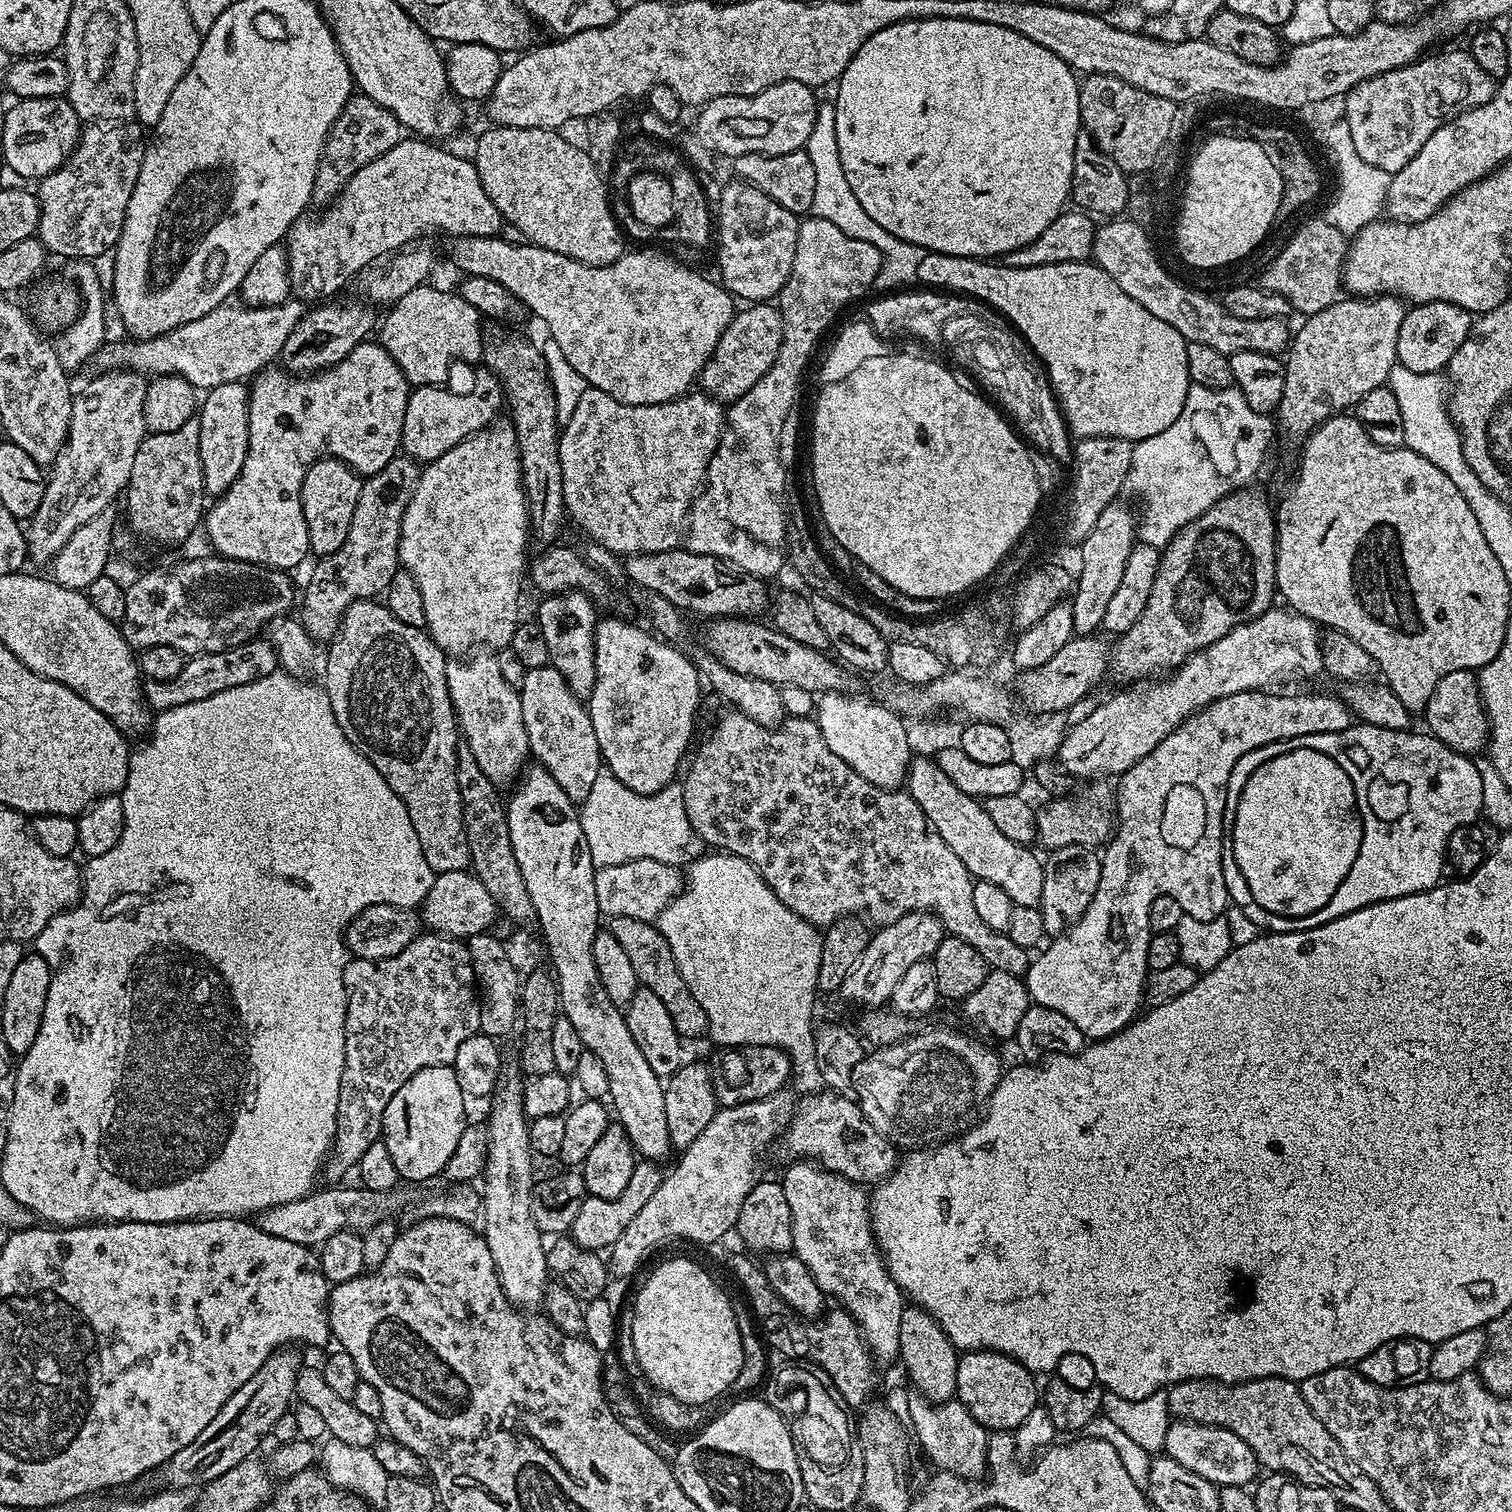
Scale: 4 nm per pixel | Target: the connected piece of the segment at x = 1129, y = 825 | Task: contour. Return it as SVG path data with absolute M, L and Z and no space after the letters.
M1272 690L1239 692L1238 694L1230 694L1221 700L1215 700L1213 704L1206 705L1199 712L1195 712L1193 716L1183 720L1169 736L1162 738L1162 742L1158 742L1158 746L1154 746L1154 750L1150 754L1146 754L1146 758L1142 758L1134 766L1130 766L1130 770L1126 770L1123 776L1119 777L1114 788L1118 823L1114 829L1112 839L1108 841L1102 852L1098 890L1094 894L1090 906L1086 906L1086 914L1082 914L1082 918L1078 918L1078 922L1072 925L1063 936L1055 937L1051 941L1052 945L1049 943L1039 953L1041 956L1037 960L1035 957L1029 963L1026 973L1026 983L1031 1003L1058 1010L1058 1014L1066 1014L1066 1018L1070 1018L1070 1022L1074 1022L1074 1026L1078 1026L1078 1030L1082 1030L1082 1034L1089 1041L1104 1040L1107 1036L1118 1034L1125 1026L1132 1023L1137 1016L1141 1015L1142 1009L1145 1007L1146 981L1150 975L1148 943L1153 933L1150 926L1150 902L1154 902L1154 898L1159 896L1174 898L1180 903L1186 916L1198 918L1202 922L1218 920L1225 915L1230 901L1228 901L1228 880L1224 877L1224 856L1226 860L1226 816L1224 820L1224 807L1227 804L1229 807L1230 804L1230 796L1228 800L1228 783L1232 780L1232 771L1235 770L1236 763L1239 765L1246 754L1250 754L1267 744L1273 744L1279 740L1298 738L1299 736L1309 736L1310 734L1341 732L1352 727L1354 723L1351 708L1344 703L1339 695L1323 696L1322 693L1316 692L1313 696L1275 696L1274 693L1275 691Z

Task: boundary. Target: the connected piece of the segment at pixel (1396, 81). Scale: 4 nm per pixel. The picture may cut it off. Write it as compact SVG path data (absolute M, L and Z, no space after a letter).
M1467 50L1461 52L1440 52L1437 56L1425 55L1415 64L1407 64L1398 70L1390 70L1378 74L1374 78L1364 80L1356 85L1347 96L1343 97L1344 112L1342 118L1350 124L1351 137L1354 138L1355 149L1363 161L1379 170L1394 174L1426 146L1426 138L1434 134L1443 124L1455 116L1461 116L1472 108L1482 106L1490 102L1490 98L1496 92L1496 84L1492 76L1474 62L1472 53Z

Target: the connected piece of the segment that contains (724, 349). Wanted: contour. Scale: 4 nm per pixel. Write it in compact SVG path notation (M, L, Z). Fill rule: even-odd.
M752 302L733 315L728 329L722 334L714 354L700 372L699 387L709 397L721 402L737 400L758 378L762 378L774 366L778 350L782 346L782 318L779 307L772 302Z

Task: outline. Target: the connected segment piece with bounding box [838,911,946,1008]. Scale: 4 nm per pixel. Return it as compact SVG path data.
M908 912L897 922L885 924L879 927L870 937L866 950L862 958L857 962L854 970L846 978L846 982L840 987L839 997L848 1002L862 1005L862 1008L880 1008L890 999L894 992L894 987L902 980L906 971L914 966L915 962L931 959L938 946L944 940L946 933L943 924L936 916L930 912Z

